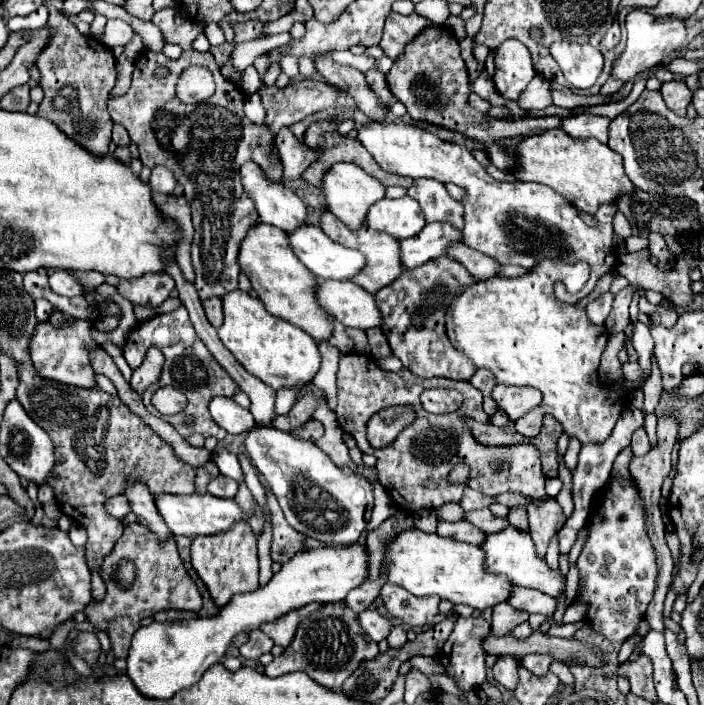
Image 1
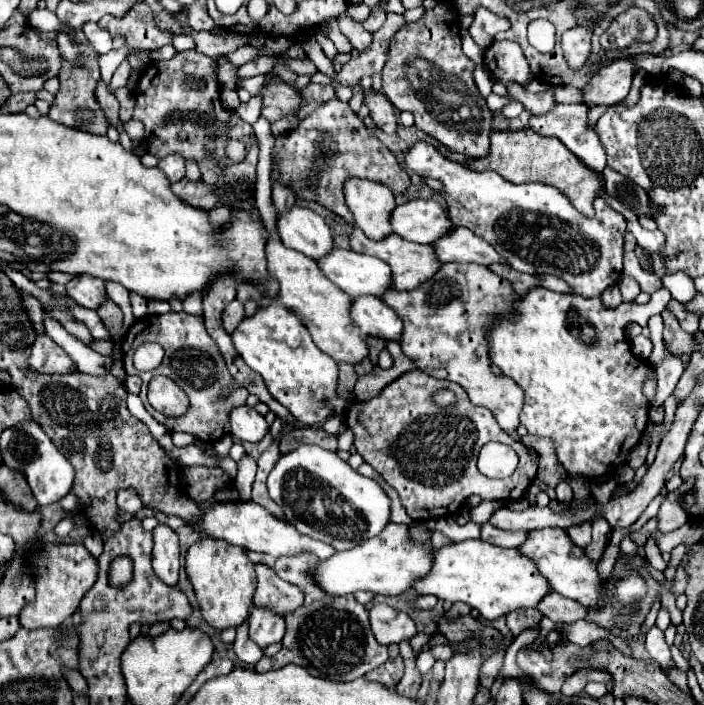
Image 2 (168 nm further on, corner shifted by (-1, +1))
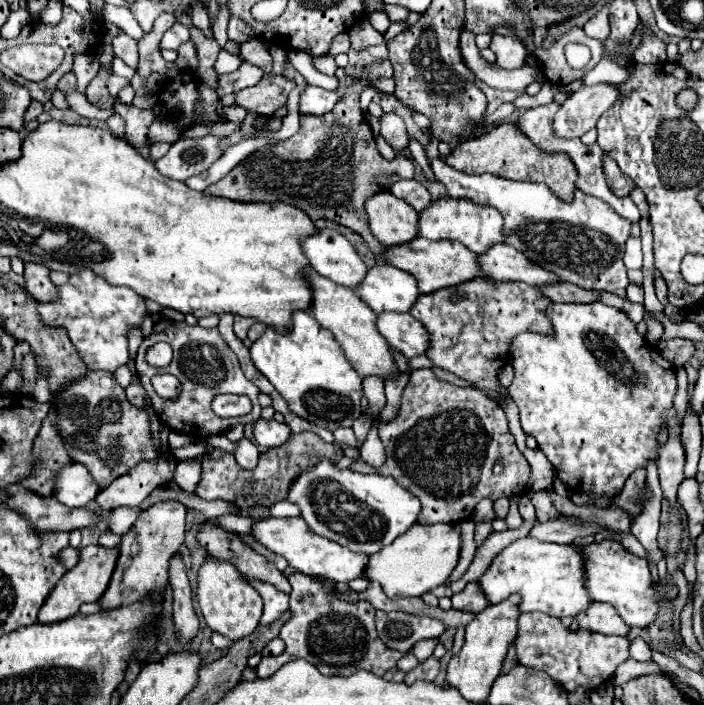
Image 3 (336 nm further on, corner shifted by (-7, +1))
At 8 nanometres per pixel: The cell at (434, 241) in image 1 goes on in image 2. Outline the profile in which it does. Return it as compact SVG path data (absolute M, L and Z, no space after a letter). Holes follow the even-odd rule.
M456 227L450 237L442 237L442 241L438 241L434 247L442 263L476 263L484 267L494 263L508 265L508 261L502 259L492 245L470 233L466 227Z

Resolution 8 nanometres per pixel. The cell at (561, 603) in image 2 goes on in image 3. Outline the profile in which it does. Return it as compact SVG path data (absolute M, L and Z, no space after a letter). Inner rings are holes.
M592 603L586 611L574 617L582 629L604 633L604 635L626 635L628 625L618 617L612 605L608 603Z

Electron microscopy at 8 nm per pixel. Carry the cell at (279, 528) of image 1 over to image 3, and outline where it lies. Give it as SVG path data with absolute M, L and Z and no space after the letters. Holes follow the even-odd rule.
M300 571L288 575L292 585L290 593L290 619L280 629L280 637L286 643L286 649L278 657L262 657L256 673L264 679L278 671L284 663L294 659L306 659L322 675L342 675L348 677L356 671L370 671L374 675L384 675L388 669L396 667L396 661L402 657L400 651L388 649L374 625L376 609L368 601L348 603L340 599L340 591L328 579L312 579Z

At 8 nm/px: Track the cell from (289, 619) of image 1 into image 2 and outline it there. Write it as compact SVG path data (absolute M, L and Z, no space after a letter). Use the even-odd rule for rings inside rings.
M254 565L256 569L256 593L254 593L254 605L260 607L274 607L274 611L278 611L280 615L284 615L286 611L294 611L294 607L302 605L302 591L298 591L298 587L278 579L278 575L274 573L274 569L270 569L268 565Z

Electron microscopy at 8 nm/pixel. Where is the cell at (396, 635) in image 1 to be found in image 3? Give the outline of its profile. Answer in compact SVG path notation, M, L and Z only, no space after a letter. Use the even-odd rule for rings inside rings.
M428 657L426 661L418 663L412 671L406 673L406 683L412 683L412 681L434 681L436 675L438 675L438 669L440 669L440 661L436 657Z

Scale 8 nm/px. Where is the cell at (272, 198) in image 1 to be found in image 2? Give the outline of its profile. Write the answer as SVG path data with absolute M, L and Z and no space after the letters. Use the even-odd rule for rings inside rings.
M296 205L286 215L278 217L276 225L286 247L300 251L314 261L326 257L334 249L330 227L310 209Z

